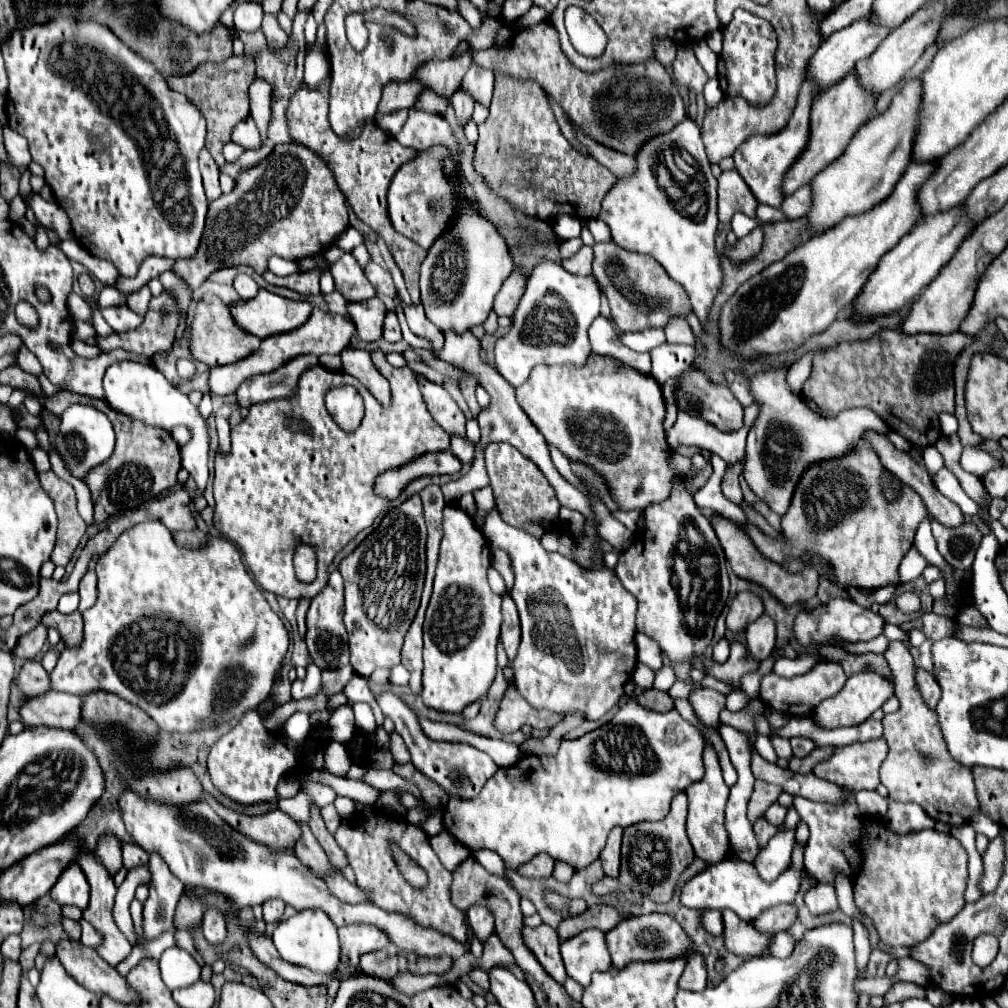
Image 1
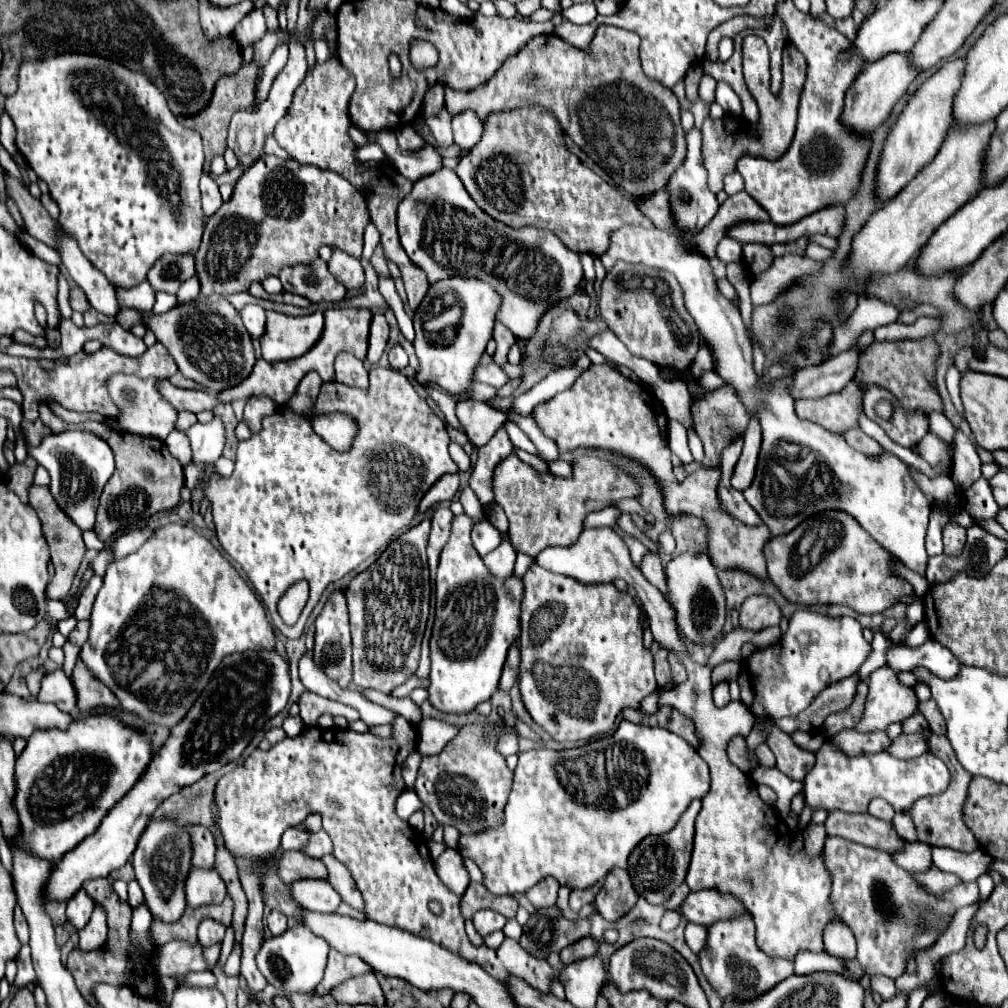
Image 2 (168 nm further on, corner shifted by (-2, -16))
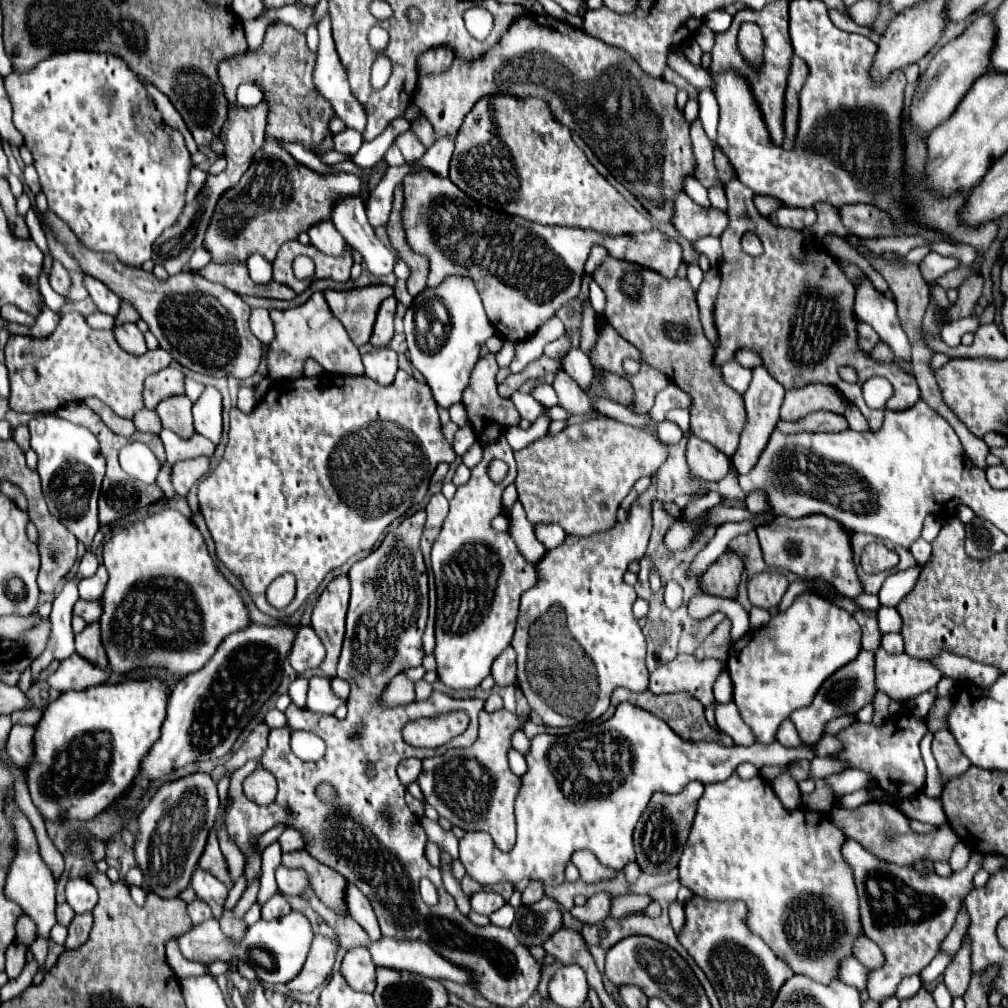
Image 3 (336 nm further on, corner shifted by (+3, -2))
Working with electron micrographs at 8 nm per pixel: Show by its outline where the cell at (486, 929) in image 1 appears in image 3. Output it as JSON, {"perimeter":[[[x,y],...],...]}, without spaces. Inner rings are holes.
{"perimeter":[[[478,892],[478,894],[470,896],[470,904],[472,904],[472,910],[474,912],[490,916],[500,906],[504,906],[504,900],[502,900],[502,896],[494,894],[494,892]]]}

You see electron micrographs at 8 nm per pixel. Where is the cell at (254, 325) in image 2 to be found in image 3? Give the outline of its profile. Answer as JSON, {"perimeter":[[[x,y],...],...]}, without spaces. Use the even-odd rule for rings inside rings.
{"perimeter":[[[252,308],[250,314],[250,328],[254,332],[254,336],[262,342],[262,344],[270,344],[274,338],[274,328],[268,316],[266,308]]]}

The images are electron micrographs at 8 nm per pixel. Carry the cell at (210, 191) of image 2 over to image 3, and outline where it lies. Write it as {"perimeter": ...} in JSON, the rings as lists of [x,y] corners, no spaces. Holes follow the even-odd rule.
{"perimeter":[[[200,168],[190,170],[190,184],[186,190],[186,202],[192,202],[198,196],[198,190],[202,190],[202,184],[206,184],[206,172],[202,172]]]}

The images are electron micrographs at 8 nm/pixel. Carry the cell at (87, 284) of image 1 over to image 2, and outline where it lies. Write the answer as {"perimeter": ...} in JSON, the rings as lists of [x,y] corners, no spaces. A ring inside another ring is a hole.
{"perimeter":[[[75,286],[75,288],[71,288],[71,294],[69,294],[69,304],[71,304],[71,308],[73,310],[77,310],[77,312],[87,312],[91,306],[87,304],[87,298],[83,296],[83,290],[79,288],[79,286]]]}

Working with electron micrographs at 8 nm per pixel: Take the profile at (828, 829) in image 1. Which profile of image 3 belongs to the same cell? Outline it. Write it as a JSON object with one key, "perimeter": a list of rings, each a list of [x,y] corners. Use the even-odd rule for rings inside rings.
{"perimeter":[[[850,838],[842,844],[842,856],[854,872],[862,932],[876,942],[884,954],[884,964],[870,970],[868,978],[870,998],[882,1002],[884,998],[894,996],[894,990],[904,976],[920,974],[920,970],[936,956],[940,942],[950,932],[958,916],[964,896],[974,888],[972,878],[982,868],[984,854],[972,852],[968,866],[960,872],[952,872],[948,878],[942,878],[936,872],[922,874],[914,866],[894,866],[892,862],[882,862]]]}

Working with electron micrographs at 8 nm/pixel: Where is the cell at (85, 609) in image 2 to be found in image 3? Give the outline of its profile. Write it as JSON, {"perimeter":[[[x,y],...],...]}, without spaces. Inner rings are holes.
{"perimeter":[[[100,562],[98,570],[94,576],[90,578],[82,578],[78,582],[78,590],[80,590],[80,598],[82,600],[98,600],[104,592],[104,586],[106,586],[106,580],[108,580],[108,572],[104,568],[104,564]]]}

